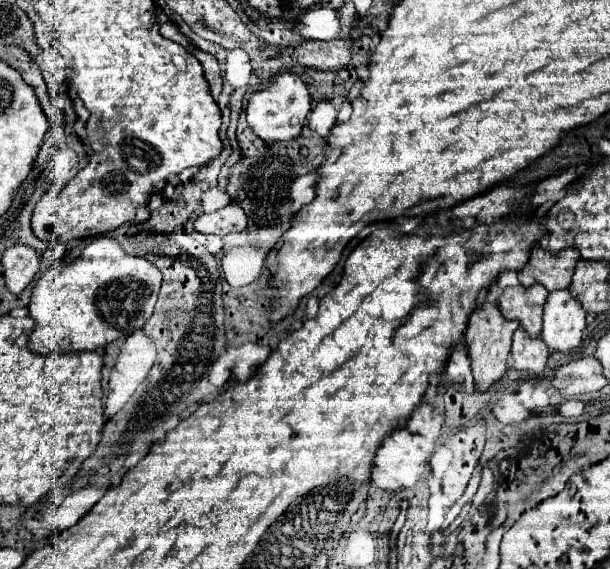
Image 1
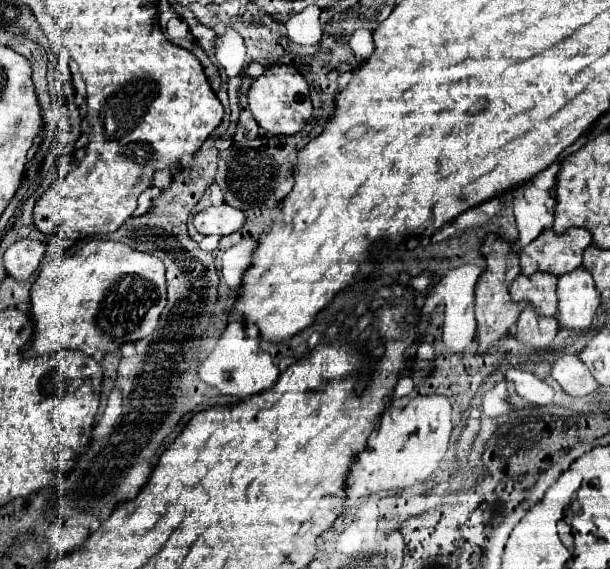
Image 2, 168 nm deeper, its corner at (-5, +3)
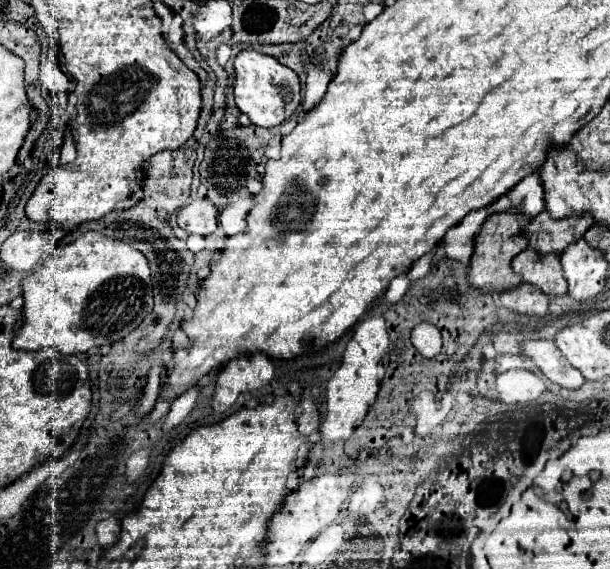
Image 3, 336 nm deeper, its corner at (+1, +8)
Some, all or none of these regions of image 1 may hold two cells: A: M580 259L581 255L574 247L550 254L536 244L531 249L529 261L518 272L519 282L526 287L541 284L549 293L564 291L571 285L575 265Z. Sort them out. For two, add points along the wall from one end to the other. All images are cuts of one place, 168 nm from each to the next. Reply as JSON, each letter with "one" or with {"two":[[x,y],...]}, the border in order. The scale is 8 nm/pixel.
{"A":"one"}

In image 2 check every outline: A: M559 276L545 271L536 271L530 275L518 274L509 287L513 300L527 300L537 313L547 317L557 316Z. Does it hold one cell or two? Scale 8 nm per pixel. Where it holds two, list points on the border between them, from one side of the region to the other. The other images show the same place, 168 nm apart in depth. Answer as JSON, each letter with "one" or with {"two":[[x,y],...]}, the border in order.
{"A":"one"}

